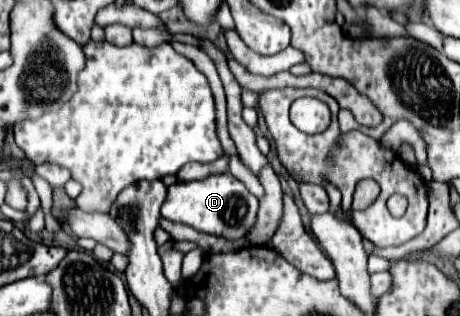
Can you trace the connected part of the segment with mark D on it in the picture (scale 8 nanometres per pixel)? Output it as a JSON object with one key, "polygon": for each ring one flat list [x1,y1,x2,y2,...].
{"polygon":[[212,174,204,180,176,182,168,186,168,196,160,212,166,220,188,224,200,232,216,234,226,240,242,240,256,224,258,198,250,194,246,186,232,174]]}

